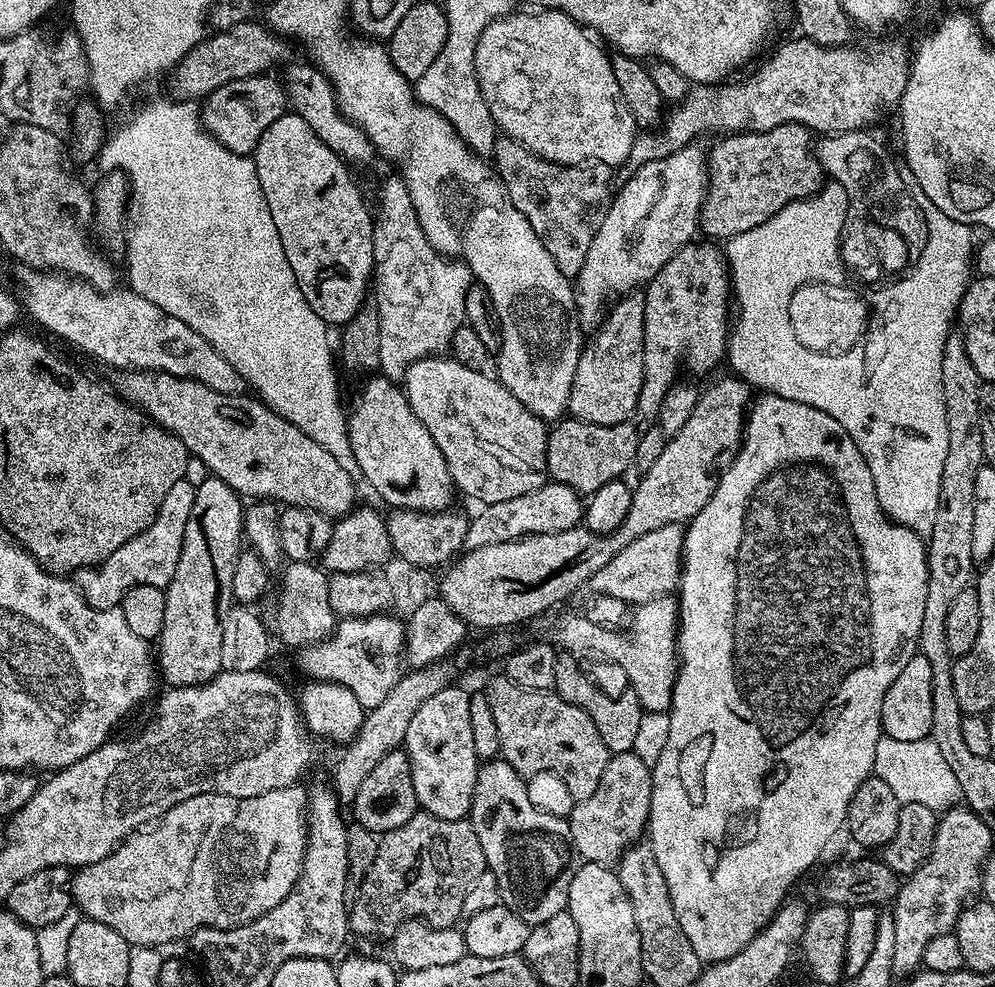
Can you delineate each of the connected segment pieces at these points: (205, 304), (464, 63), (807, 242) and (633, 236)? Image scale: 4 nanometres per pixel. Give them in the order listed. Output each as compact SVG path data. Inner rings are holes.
M171 99L156 100L153 104L146 105L133 118L132 124L122 125L113 136L111 133L107 137L98 157L99 163L108 164L104 166L118 166L119 171L127 175L130 185L130 207L126 216L131 223L133 220L136 225L133 228L131 225L126 236L126 241L128 240L127 287L131 288L133 292L142 294L142 298L154 302L154 306L166 310L166 314L186 322L195 332L202 334L202 338L206 342L210 342L210 346L214 346L214 350L218 350L218 354L222 354L222 358L226 358L226 362L230 362L230 366L234 366L234 370L238 370L245 385L252 387L253 384L256 387L255 395L263 400L273 412L283 416L294 426L298 426L306 435L314 438L314 442L318 442L318 446L322 446L327 452L334 454L334 458L338 458L338 466L342 466L342 470L353 474L359 473L358 458L354 458L354 450L348 437L346 408L345 405L340 405L340 384L336 381L336 368L332 365L334 348L333 345L332 348L328 345L329 329L324 320L318 314L314 314L314 310L306 302L306 298L294 278L294 270L290 270L286 250L282 250L282 238L278 238L278 226L274 226L274 218L270 218L270 210L266 206L266 198L262 194L262 186L258 182L255 159L251 155L239 156L238 153L231 152L229 148L218 143L209 132L206 132L202 123L201 109L193 101Z
M447 44L447 46L448 52L444 52L444 56L448 56L448 60L444 60L444 64L436 64L436 72L444 72L444 80L448 80L448 84L444 84L444 88L429 88L428 77L424 76L421 80L415 81L416 99L421 104L435 108L437 112L443 112L444 116L456 128L456 133L464 139L465 144L473 152L485 158L491 157L498 129L496 123L491 119L488 103L480 92L478 78L472 80L472 73L476 71L472 48L456 48L456 44Z
M828 182L825 183L819 192L809 196L808 199L796 200L792 204L787 204L782 210L778 210L778 214L774 214L769 220L762 222L762 226L754 226L754 230L746 230L741 236L731 237L727 241L726 259L732 282L732 295L735 307L737 304L740 309L737 312L735 309L734 312L734 327L731 329L728 338L726 360L727 363L732 363L732 368L736 371L733 373L737 377L744 378L747 377L746 374L748 372L748 348L752 352L760 351L762 355L768 356L769 362L773 364L772 376L776 380L769 382L767 391L782 398L790 398L791 400L797 400L803 404L814 406L818 410L830 414L830 418L837 420L844 427L844 432L847 436L858 446L858 450L870 470L870 478L874 482L876 501L880 503L880 508L884 511L885 516L904 528L911 528L917 534L928 534L931 533L934 526L934 518L938 514L942 466L946 466L946 446L950 442L950 434L946 430L946 406L942 402L942 350L950 344L948 331L954 328L960 300L964 297L964 292L968 289L970 277L974 272L973 229L954 218L944 216L942 210L929 207L927 209L929 220L928 224L926 223L926 235L923 242L924 249L922 250L920 265L914 266L910 270L910 274L901 276L898 282L885 286L879 294L870 294L867 290L846 290L843 277L840 277L832 258L834 252L833 244L836 243L838 231L838 220L844 214L847 201L848 195L846 190L840 187L839 184ZM804 287L813 288L812 308L816 312L822 311L828 296L832 296L832 313L829 316L824 316L821 320L815 320L814 317L807 316L804 313L808 308L807 302L803 300ZM839 328L844 332L852 331L844 340L844 344L848 348L843 348L842 345L836 344L836 331Z
M693 142L677 152L657 155L635 169L621 188L619 185L598 234L594 234L594 242L590 242L586 262L574 277L574 305L581 325L599 325L608 299L647 285L680 248L693 243L692 235L700 228L700 208L708 192L708 160L700 146Z

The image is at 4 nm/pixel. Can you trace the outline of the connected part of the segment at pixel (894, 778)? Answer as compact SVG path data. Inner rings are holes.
M882 738L874 750L873 773L880 779L884 779L894 794L900 799L901 805L906 803L922 803L935 810L947 810L961 799L958 778L950 770L946 758L942 758L942 750L931 738L926 740L915 740L914 742L898 742Z

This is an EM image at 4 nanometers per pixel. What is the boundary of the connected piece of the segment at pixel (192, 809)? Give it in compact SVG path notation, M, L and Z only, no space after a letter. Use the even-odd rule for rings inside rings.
M300 786L270 790L266 794L258 794L254 798L234 798L233 796L223 796L217 792L186 798L165 812L151 826L127 836L113 852L106 854L106 858L93 864L87 864L84 868L75 869L72 878L72 898L75 907L81 908L87 919L102 922L106 926L110 926L110 930L122 934L122 938L132 946L136 946L136 944L168 944L171 940L182 939L183 936L184 939L191 937L192 933L197 932L200 928L237 928L239 924L245 924L274 910L274 906L282 903L290 894L292 887L300 880L300 874L304 870L304 852L308 848L306 813L309 808L309 793L303 792Z

